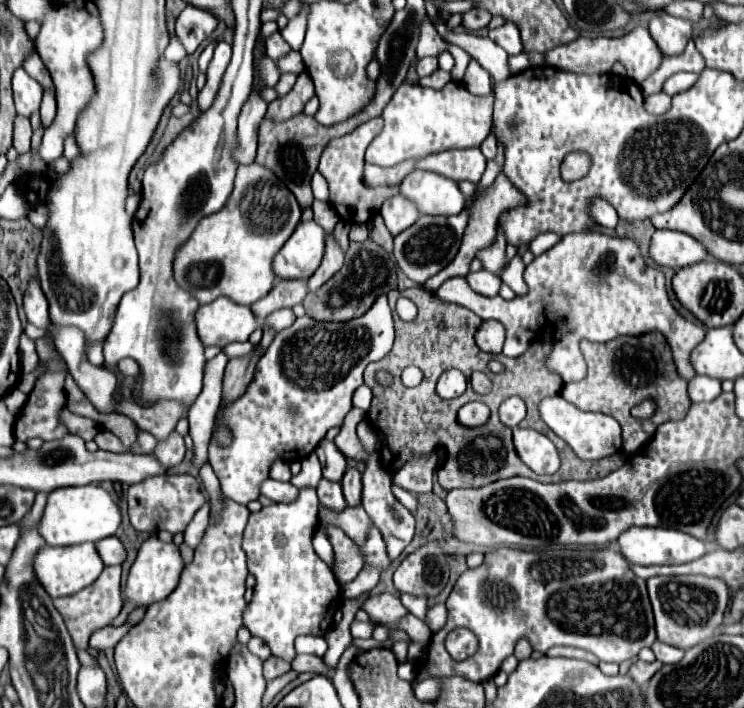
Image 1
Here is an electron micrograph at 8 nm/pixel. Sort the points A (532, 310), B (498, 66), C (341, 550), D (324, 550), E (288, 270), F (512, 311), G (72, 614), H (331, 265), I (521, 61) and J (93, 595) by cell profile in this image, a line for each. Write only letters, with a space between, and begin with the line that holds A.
A F
B
C
D
E
G J
H
I

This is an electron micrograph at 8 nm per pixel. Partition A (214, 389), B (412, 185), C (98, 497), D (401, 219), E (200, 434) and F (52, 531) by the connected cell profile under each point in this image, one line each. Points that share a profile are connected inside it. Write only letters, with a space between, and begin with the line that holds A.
A E
B
C F
D

